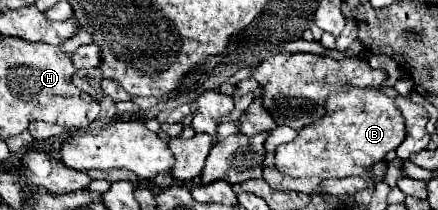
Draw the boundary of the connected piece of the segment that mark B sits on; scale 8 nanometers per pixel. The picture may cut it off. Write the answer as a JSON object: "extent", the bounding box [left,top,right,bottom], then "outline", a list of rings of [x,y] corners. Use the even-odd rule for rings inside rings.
{"extent":[274,88,406,178],"outline":[[[354,88],[350,92],[332,92],[324,102],[326,114],[318,122],[310,122],[304,126],[298,136],[288,142],[280,144],[274,152],[274,166],[282,174],[288,174],[292,178],[304,178],[304,176],[318,176],[318,178],[344,178],[344,176],[364,176],[366,170],[374,164],[384,160],[384,156],[390,150],[396,150],[406,136],[404,130],[404,118],[400,110],[394,106],[394,100],[384,96],[376,88]]]}

